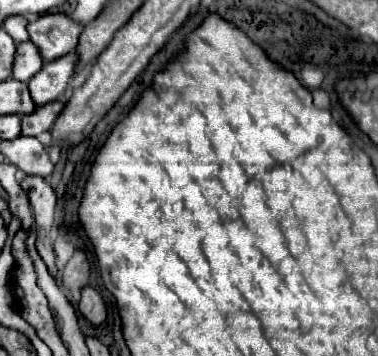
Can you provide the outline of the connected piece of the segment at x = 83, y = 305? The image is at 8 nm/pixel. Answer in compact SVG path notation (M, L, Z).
M85 286L81 290L81 300L79 300L79 310L81 314L91 320L95 326L101 324L105 320L105 302L101 298L101 294L97 290L93 290L91 286Z

